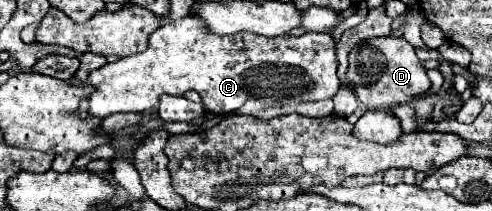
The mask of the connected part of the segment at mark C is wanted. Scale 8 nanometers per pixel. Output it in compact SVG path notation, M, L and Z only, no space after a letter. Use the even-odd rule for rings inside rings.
M186 16L152 32L144 52L94 70L90 84L96 92L90 96L88 112L100 118L114 112L146 112L158 108L162 94L184 94L188 90L196 90L206 110L220 116L238 110L248 98L320 102L336 94L340 86L336 70L336 42L330 34L264 38L238 32L236 36L218 36L208 32L200 16ZM148 68L152 68L152 76L148 76Z

